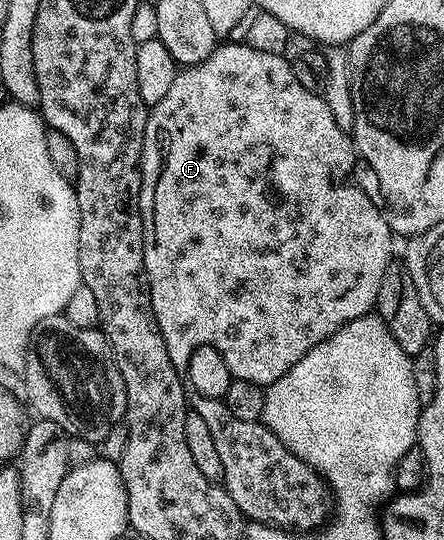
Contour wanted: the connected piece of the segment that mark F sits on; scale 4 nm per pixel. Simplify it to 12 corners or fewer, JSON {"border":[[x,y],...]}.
{"border":[[216,44],[145,123],[143,266],[197,347],[376,308],[384,210],[286,56]]}

